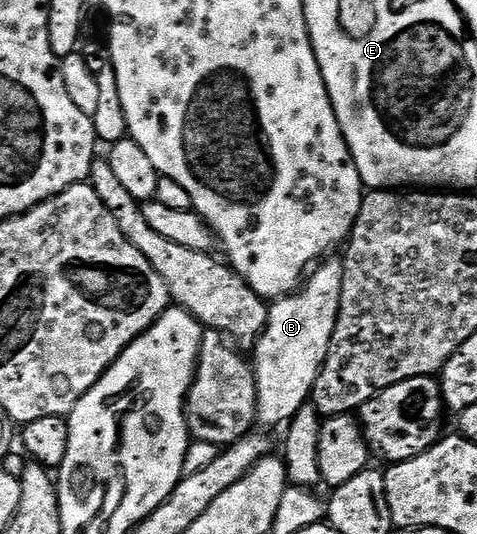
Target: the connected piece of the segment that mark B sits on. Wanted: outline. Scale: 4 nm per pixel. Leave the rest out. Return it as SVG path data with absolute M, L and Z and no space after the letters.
M324 258L322 262L302 280L301 286L298 289L292 291L289 295L283 296L282 299L274 300L274 302L268 306L267 328L263 330L262 335L260 335L253 344L253 350L255 350L253 366L255 368L255 384L257 385L255 417L260 428L279 426L279 428L282 428L284 425L290 423L291 418L296 415L301 408L308 406L311 398L311 390L317 381L317 377L321 373L323 362L329 353L333 329L337 325L337 313L341 309L342 276L342 258Z

